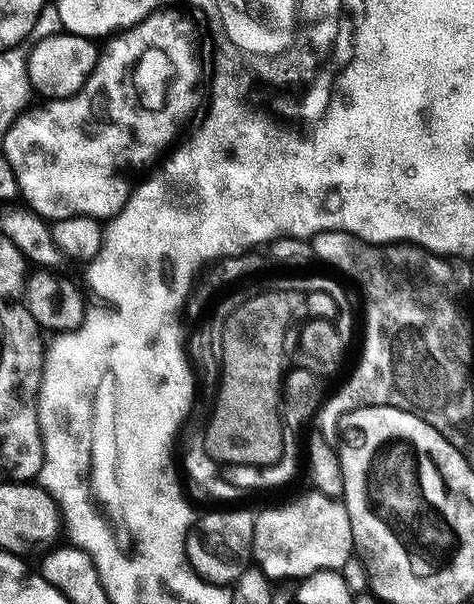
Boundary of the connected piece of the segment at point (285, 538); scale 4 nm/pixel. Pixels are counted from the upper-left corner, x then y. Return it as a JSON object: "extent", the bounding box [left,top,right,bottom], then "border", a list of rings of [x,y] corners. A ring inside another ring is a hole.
{"extent":[252,492,355,580],"border":[[[308,492],[258,513],[254,520],[252,561],[271,580],[300,580],[320,570],[341,570],[349,557],[354,557],[355,547],[351,520],[347,516],[344,501],[329,498],[326,494]]]}

